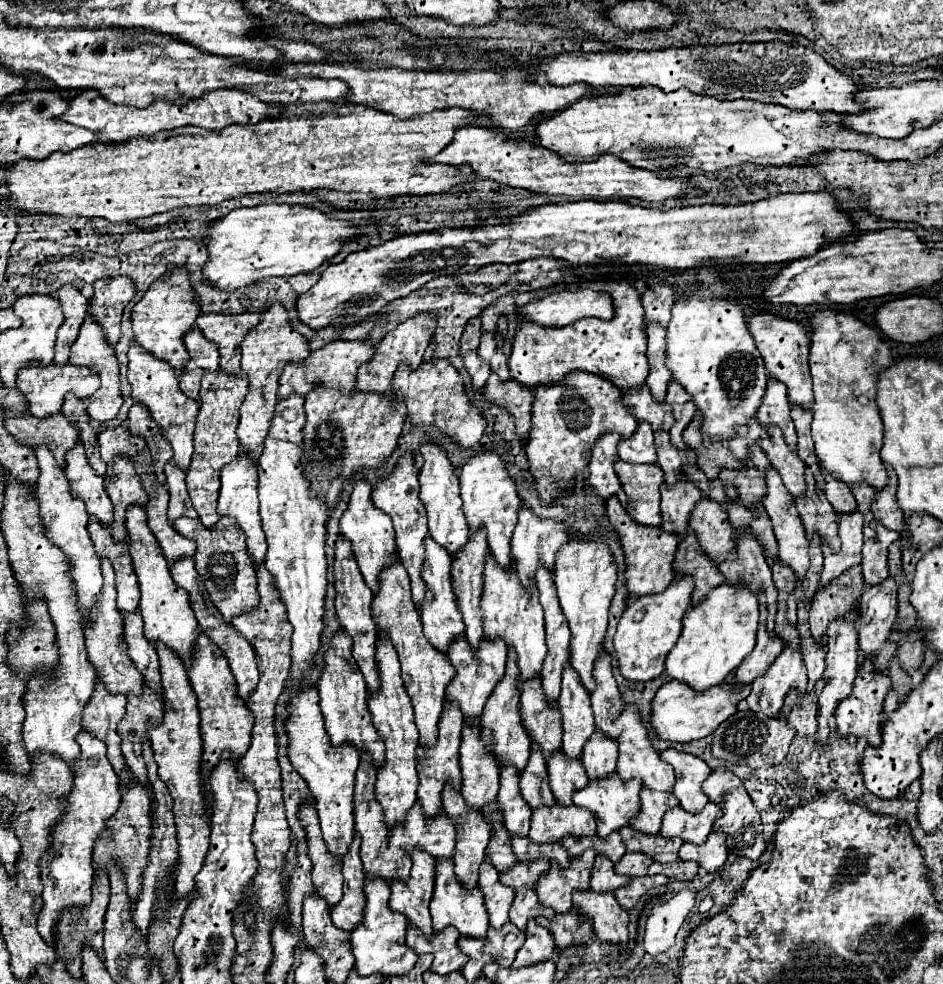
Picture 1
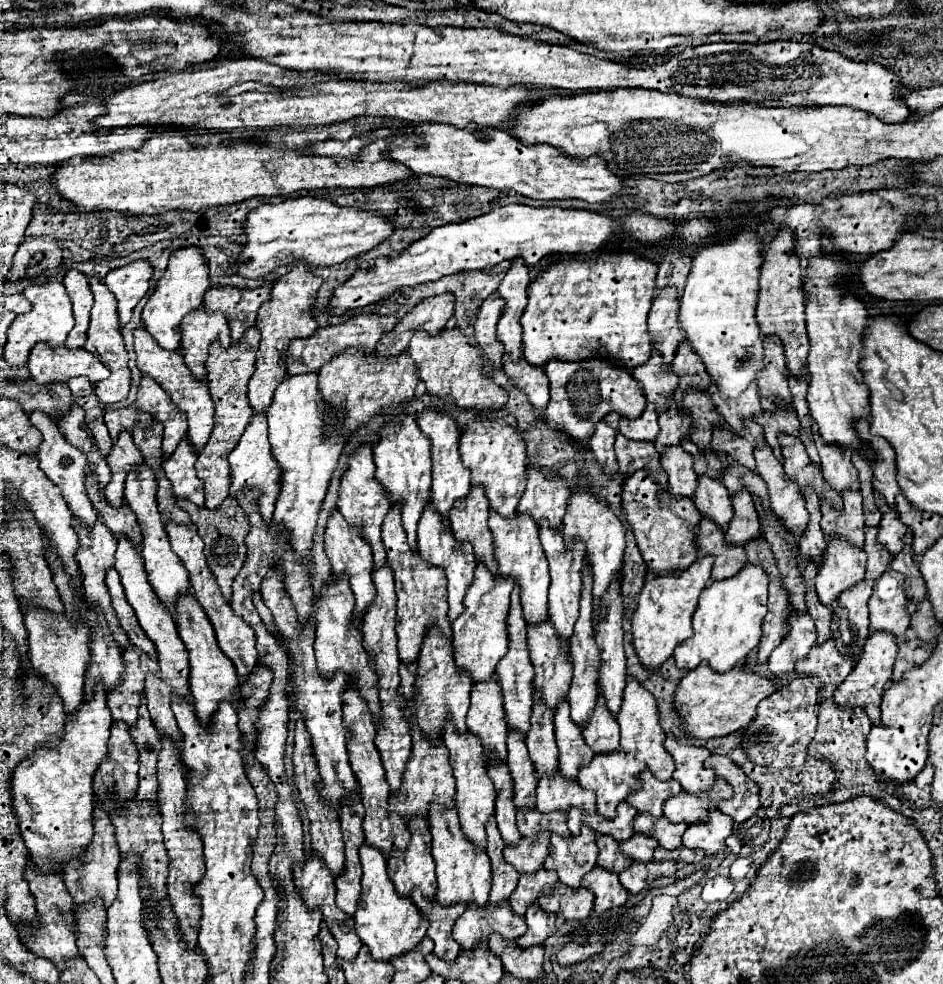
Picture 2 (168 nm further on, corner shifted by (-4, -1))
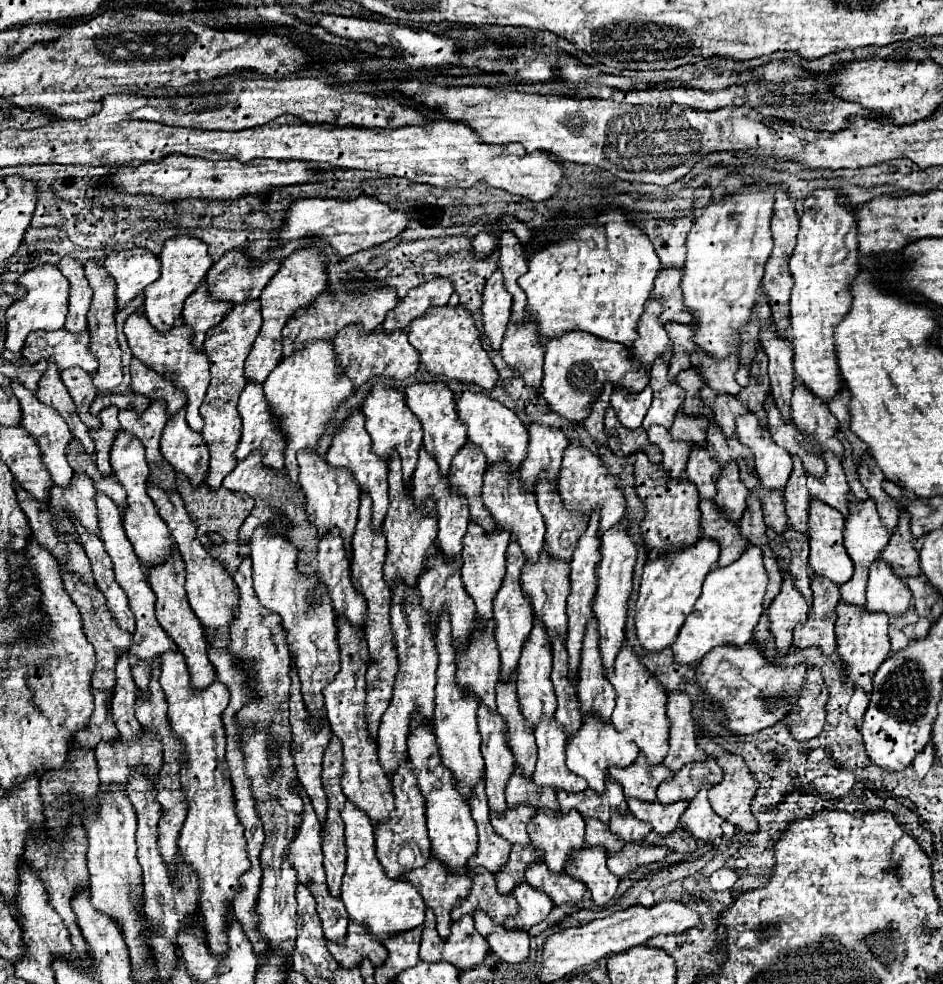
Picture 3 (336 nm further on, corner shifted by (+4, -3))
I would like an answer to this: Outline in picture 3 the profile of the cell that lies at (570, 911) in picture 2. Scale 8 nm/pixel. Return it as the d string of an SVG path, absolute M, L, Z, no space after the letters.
M544 863L532 865L532 869L528 869L528 873L526 873L526 881L534 889L546 893L554 905L578 903L578 901L582 901L582 897L586 893L586 885L582 881L568 877L566 873L562 873L562 875L548 873L548 867Z

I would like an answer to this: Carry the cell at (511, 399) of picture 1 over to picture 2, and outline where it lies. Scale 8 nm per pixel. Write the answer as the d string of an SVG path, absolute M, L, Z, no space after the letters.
M508 355L502 357L502 367L516 381L516 385L528 395L534 405L534 415L542 415L548 405L548 377L544 375L544 367L532 367L526 359L512 361Z

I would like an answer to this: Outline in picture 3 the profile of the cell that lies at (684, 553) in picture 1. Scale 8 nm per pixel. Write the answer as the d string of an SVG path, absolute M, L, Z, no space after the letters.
M700 501L700 533L706 539L714 539L720 543L720 557L718 557L718 567L726 567L734 563L740 553L748 547L748 543L740 537L738 523L728 521L718 509L714 501Z

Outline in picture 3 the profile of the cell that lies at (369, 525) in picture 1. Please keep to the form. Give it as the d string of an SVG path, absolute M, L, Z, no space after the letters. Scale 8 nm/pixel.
M360 411L352 413L344 421L342 429L334 435L334 441L332 441L332 447L328 449L326 461L328 461L328 465L332 469L340 469L340 467L348 469L354 475L360 491L364 491L364 493L368 493L372 497L372 529L380 531L382 521L386 517L386 509L388 509L388 493L386 493L388 491L388 481L386 481L388 463L380 461L380 457L376 457L372 453L372 441L368 437L368 431L364 429L364 415Z

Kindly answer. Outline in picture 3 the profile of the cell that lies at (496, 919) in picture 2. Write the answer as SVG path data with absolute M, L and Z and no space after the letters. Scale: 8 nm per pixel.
M476 869L470 895L450 913L450 917L452 921L458 921L462 915L474 915L476 911L484 911L496 925L504 925L518 913L518 903L514 895L504 897L496 891L494 877L488 877L488 873L480 873L480 869Z

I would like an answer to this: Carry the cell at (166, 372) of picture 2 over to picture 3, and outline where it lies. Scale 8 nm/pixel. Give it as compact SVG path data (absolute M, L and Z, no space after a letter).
M134 313L124 323L124 335L128 339L132 355L138 361L148 365L150 369L154 369L162 377L170 379L186 395L186 421L188 421L188 427L192 431L200 433L202 427L204 427L204 419L200 417L198 409L200 409L200 405L202 405L202 401L206 397L206 389L210 385L210 371L208 371L208 357L202 351L200 353L194 351L192 345L190 345L192 329L188 329L186 325L178 325L178 329L172 329L168 333L156 333L156 329L152 329L152 325L148 323L148 319L142 313Z

